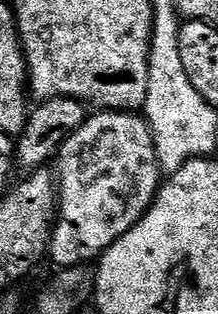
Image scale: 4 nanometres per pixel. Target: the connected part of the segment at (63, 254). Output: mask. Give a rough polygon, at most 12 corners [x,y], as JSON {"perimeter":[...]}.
{"perimeter":[[99,110],[58,150],[48,259],[97,260],[164,179],[141,114]]}

